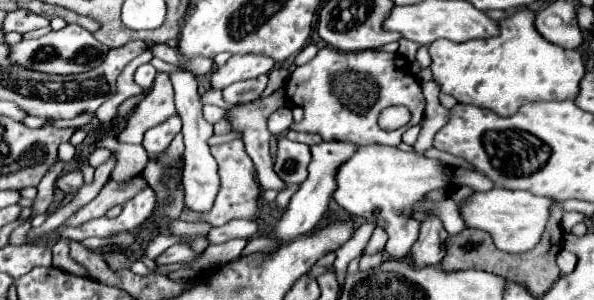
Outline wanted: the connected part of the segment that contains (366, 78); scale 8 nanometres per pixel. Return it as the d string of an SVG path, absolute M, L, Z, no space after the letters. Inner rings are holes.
M321 48L319 52L317 52L317 56L311 60L311 62L307 62L307 64L303 64L303 66L299 66L293 74L291 74L291 78L289 78L289 82L287 82L287 86L285 86L285 94L287 94L287 98L293 102L293 104L297 104L297 106L301 106L303 108L303 112L305 112L305 118L303 118L303 122L299 122L299 124L293 124L293 130L305 130L305 132L313 132L313 134L319 134L323 140L327 140L327 142L333 142L333 140L337 140L337 142L351 142L351 144L373 144L373 142L377 142L377 144L385 144L385 146L397 146L399 142L401 142L401 136L403 136L403 132L407 130L407 126L415 126L415 124L419 124L421 122L421 118L423 118L423 112L425 112L425 96L423 96L423 90L421 90L421 82L409 72L409 64L407 64L407 60L401 56L401 54L387 54L387 52L383 52L383 50L365 50L365 52L341 52L341 50L335 50L335 48ZM393 104L401 104L401 106L407 106L409 110L411 110L411 114L413 114L413 118L411 118L411 122L407 124L407 126L403 126L403 128L399 128L399 130L395 130L395 132L387 132L387 130L381 130L379 128L379 124L377 124L377 118L379 118L379 114L381 114L381 110L385 110L385 108L389 108L389 106L393 106Z

